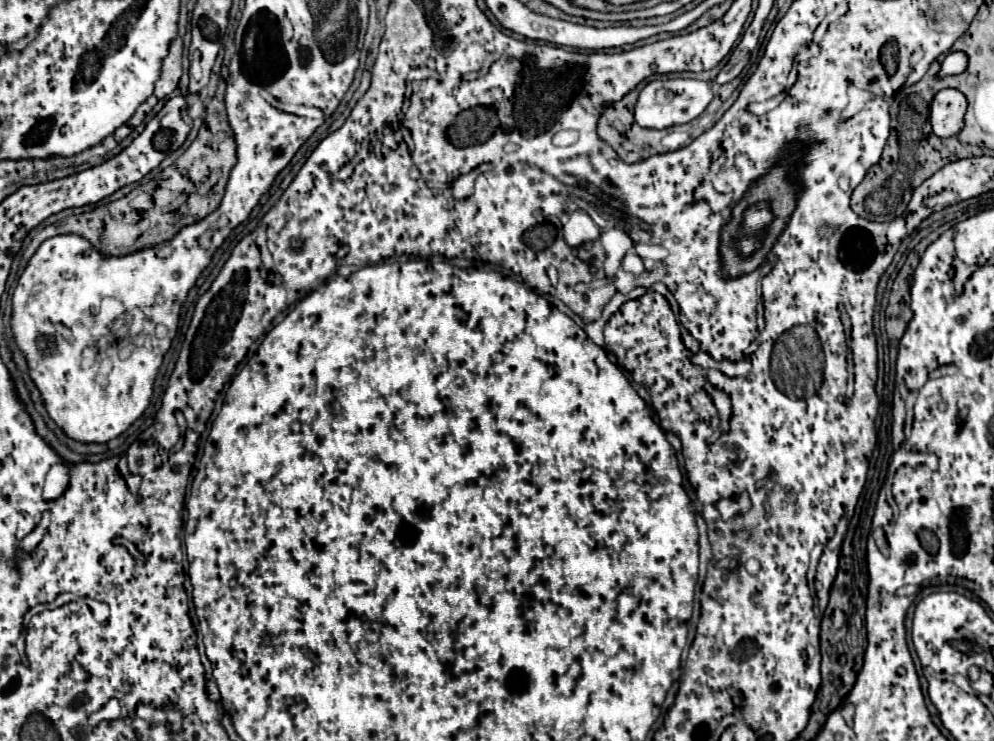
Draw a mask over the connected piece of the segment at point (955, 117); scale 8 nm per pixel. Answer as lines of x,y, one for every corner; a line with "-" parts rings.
941,90
931,102
931,124
939,136
949,136
963,128
967,100
959,90

